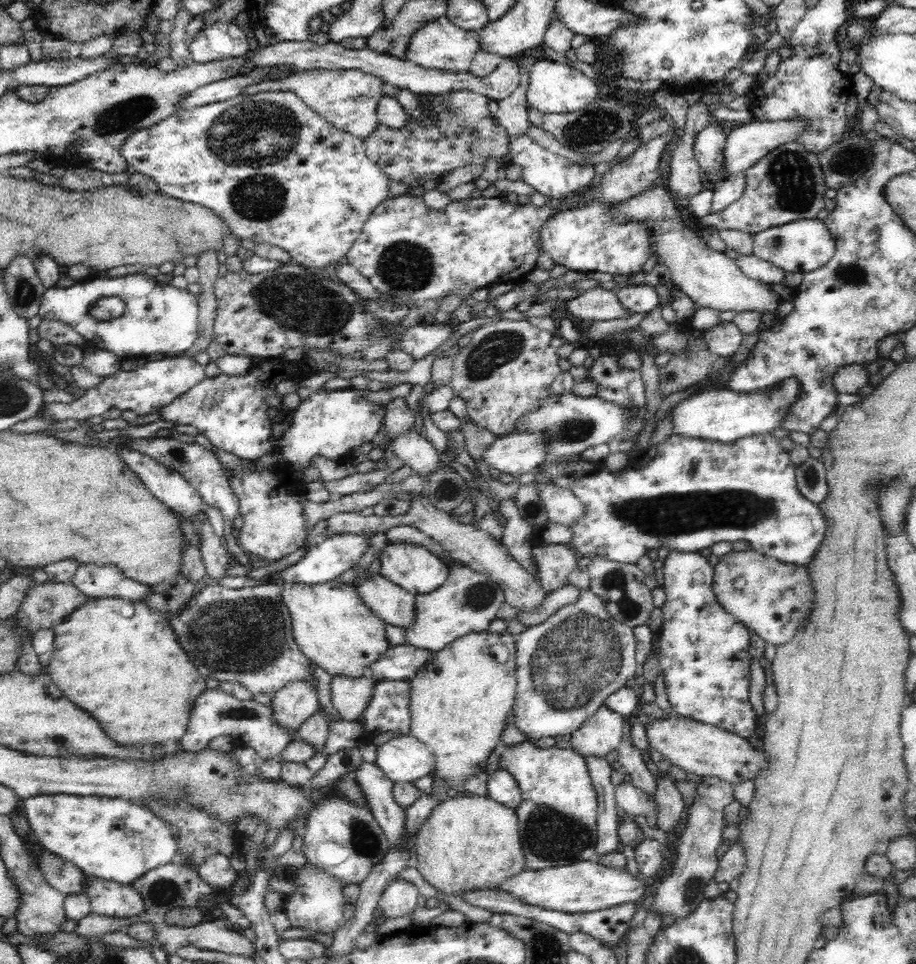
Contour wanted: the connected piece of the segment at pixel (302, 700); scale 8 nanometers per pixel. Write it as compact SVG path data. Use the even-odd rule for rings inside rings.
M307 679L288 682L284 688L276 690L269 705L279 726L298 730L304 720L319 710L315 683L307 682Z

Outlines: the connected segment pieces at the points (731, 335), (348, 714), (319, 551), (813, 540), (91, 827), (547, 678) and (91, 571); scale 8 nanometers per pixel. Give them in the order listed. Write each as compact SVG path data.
M733 321L717 323L711 330L702 332L701 337L706 340L708 349L715 358L732 357L742 345L743 333Z
M336 675L331 680L331 701L342 719L349 721L362 717L363 710L371 701L376 679L370 675L358 675L356 678L348 678L347 675Z
M362 532L362 534L344 534L344 536L334 535L333 537L328 537L326 542L322 540L322 544L317 542L310 546L310 548L305 552L305 555L296 562L296 564L281 570L278 572L277 576L279 578L287 579L287 582L304 582L307 584L330 582L330 580L338 578L340 574L344 574L346 570L360 563L362 552L364 552L364 550L369 547L368 544L370 544L370 538L368 538L368 536L364 536L364 533L367 532Z
M672 433L664 442L657 444L655 447L650 447L645 454L640 458L632 458L628 462L627 468L620 474L620 478L588 478L592 472L596 472L600 468L600 464L594 464L594 461L582 460L582 457L576 458L572 456L566 462L555 462L553 459L544 460L542 466L546 468L546 476L550 476L556 486L568 488L576 494L578 500L584 505L584 516L572 524L572 540L568 542L568 546L574 550L580 558L592 558L592 556L606 556L610 560L616 562L639 564L639 560L645 555L650 548L666 548L670 551L678 551L681 553L699 552L702 548L708 548L716 542L728 541L736 542L736 540L748 540L752 544L752 548L756 552L764 555L765 557L775 558L778 561L785 562L785 564L792 565L806 565L812 556L816 554L817 547L820 542L824 540L824 532L826 521L824 515L820 512L820 505L804 498L804 495L798 491L796 479L796 466L793 464L792 459L787 451L784 451L780 444L779 439L774 437L772 433L754 434L744 438L739 438L731 443L722 443L718 441L708 441L700 439L692 439L690 437L676 436Z
M41 794L23 799L25 818L29 823L29 836L24 840L26 857L37 870L38 853L56 854L58 858L71 862L84 874L100 878L102 881L116 882L131 886L153 868L171 862L179 849L180 831L172 827L168 820L156 818L152 811L140 803L132 803L123 798L108 798L96 795Z
M590 588L580 591L572 604L563 606L544 622L528 627L515 637L517 690L513 702L514 724L528 736L528 740L571 735L604 704L607 696L626 686L626 681L641 669L635 657L636 637L632 627L610 617L604 601Z
M80 566L70 582L88 597L124 597L140 601L150 594L150 585L144 586L126 578L114 566Z

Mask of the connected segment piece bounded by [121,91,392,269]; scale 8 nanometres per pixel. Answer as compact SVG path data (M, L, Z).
M290 91L280 92L257 92L256 94L238 94L234 98L228 98L222 102L208 103L206 106L194 106L188 110L180 110L178 114L171 114L170 117L155 125L149 126L146 130L134 133L121 146L121 154L127 166L134 168L135 172L142 172L150 176L158 185L159 192L167 194L172 198L178 198L186 202L204 206L224 220L228 225L231 234L241 240L253 240L255 244L273 244L286 250L290 254L290 262L307 267L308 269L326 268L334 262L340 262L346 257L353 242L356 242L368 216L384 200L388 199L388 190L392 179L380 172L380 166L370 161L364 150L362 139L340 131L332 126L322 115L310 108L296 93Z

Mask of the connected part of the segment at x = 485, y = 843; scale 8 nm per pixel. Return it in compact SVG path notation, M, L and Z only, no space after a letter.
M489 795L443 798L417 830L414 865L430 886L448 896L462 897L471 891L497 889L510 876L518 875L522 870L527 869L518 828L517 811L510 806L496 802Z

